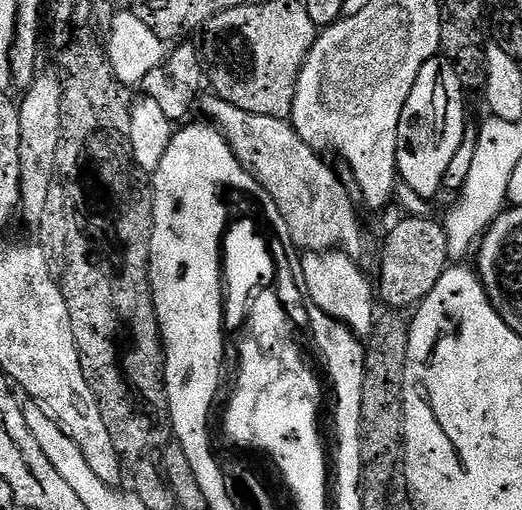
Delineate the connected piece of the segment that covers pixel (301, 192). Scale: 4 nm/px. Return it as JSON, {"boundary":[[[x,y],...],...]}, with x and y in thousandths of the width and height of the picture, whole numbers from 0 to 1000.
{"boundary":[[[414,184],[397,188],[383,198],[381,212],[387,212],[402,227],[395,229],[421,251],[431,273],[446,288],[446,298],[462,312],[464,322],[513,373],[534,420],[542,420],[542,435],[550,435],[556,473],[563,471],[584,494],[676,490],[669,486],[690,482],[692,431],[684,425],[684,408],[676,402],[667,373],[661,371],[651,349],[615,316],[621,314],[617,304],[596,286],[588,286],[588,278],[580,278],[580,271],[573,271],[573,263],[563,255],[554,235],[504,231],[504,224],[473,224],[473,216],[458,216],[458,208],[443,208]]]}

